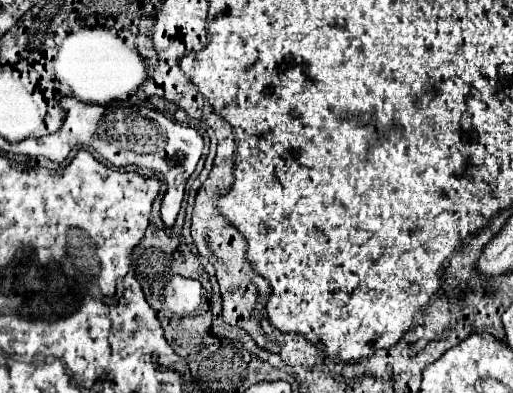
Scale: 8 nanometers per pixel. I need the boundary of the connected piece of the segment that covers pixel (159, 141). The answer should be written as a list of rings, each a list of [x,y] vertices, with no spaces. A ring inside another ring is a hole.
[[[64,95],[60,99],[60,107],[64,111],[64,125],[56,131],[56,135],[66,141],[66,155],[72,147],[80,145],[92,149],[96,155],[100,155],[114,167],[136,165],[140,169],[150,169],[164,175],[166,193],[162,199],[160,215],[166,227],[172,227],[182,205],[186,179],[192,175],[202,155],[202,135],[194,127],[170,121],[164,113],[140,105],[96,105]]]

